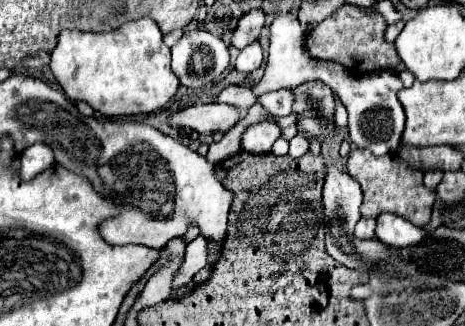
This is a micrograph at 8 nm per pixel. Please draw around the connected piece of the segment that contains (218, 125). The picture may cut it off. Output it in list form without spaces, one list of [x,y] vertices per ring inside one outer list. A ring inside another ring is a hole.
[[[193,103],[167,119],[173,129],[191,129],[201,135],[213,135],[215,131],[227,133],[239,121],[239,111],[225,103]]]

